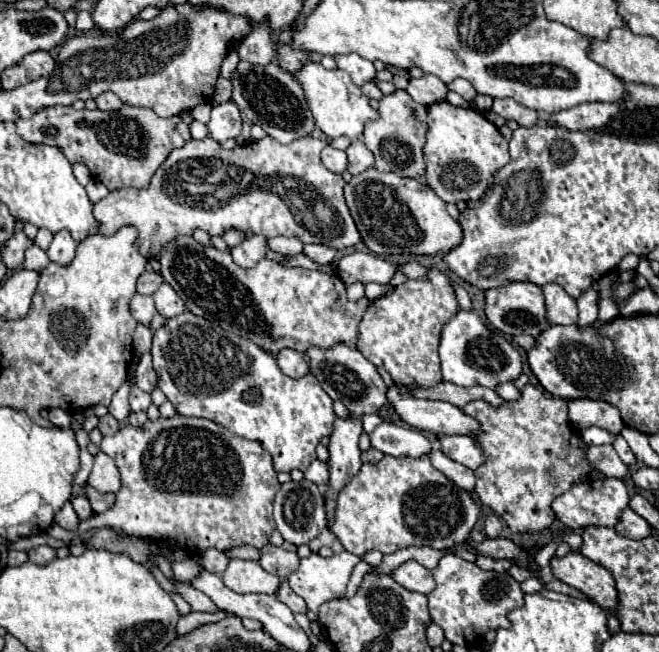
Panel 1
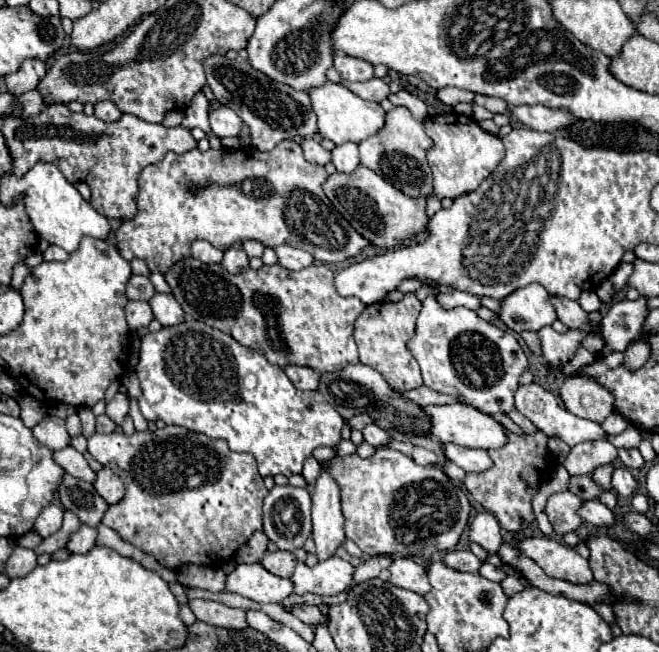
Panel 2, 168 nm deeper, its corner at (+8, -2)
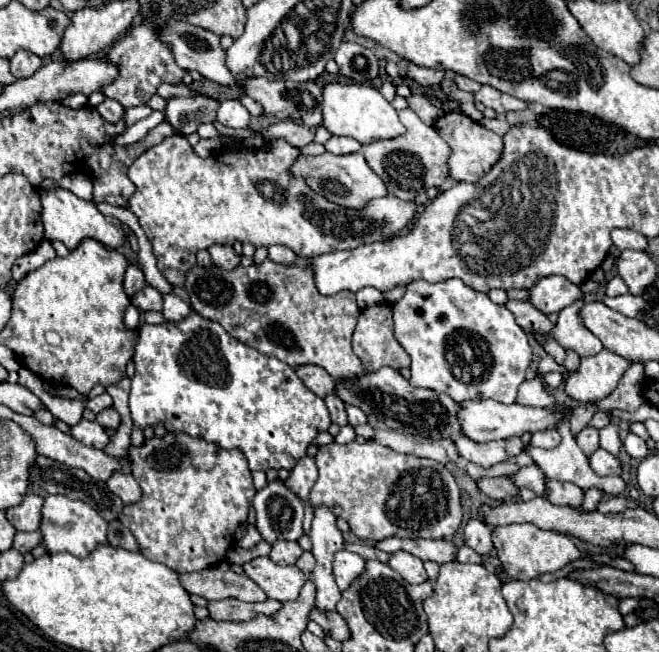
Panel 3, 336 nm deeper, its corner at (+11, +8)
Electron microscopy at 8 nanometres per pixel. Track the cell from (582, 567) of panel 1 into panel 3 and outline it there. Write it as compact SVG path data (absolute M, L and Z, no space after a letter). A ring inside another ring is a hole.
M514 523L506 527L494 527L492 531L492 543L498 551L498 557L502 561L502 567L506 569L510 579L534 579L542 573L554 573L566 567L568 563L576 561L582 557L570 535L566 533L556 533L556 531L544 531L536 529L534 525L528 523Z

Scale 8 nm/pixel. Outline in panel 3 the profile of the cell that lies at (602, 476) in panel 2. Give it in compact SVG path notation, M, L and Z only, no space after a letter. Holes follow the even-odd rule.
M610 423L608 427L600 429L600 447L602 447L602 449L606 449L608 453L612 453L612 455L618 455L618 453L620 453L622 443L620 443L620 439L618 439L616 425L612 425L612 423Z

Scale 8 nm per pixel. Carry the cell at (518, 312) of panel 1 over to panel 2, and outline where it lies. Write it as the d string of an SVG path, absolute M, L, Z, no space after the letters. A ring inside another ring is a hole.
M531 283L503 299L499 319L511 331L521 333L539 331L545 325L553 325L553 321L557 321L557 315L551 303L551 293L543 285Z

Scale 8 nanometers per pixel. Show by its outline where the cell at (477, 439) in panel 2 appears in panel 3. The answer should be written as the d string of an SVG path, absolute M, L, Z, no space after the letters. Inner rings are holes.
M492 399L460 403L456 417L458 417L462 433L468 439L478 441L478 443L494 441L494 439L508 439L508 437L514 437L514 435L522 435L524 431L536 433L540 429L556 427L556 421L552 421L552 417L548 417L548 413L544 413L544 409L528 409L528 407L518 405L518 403L500 405L498 401L492 401Z

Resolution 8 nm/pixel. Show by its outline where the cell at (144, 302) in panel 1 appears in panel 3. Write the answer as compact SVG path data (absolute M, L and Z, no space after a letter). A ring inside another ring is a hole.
M144 287L142 291L138 291L132 299L132 305L140 311L160 311L162 305L162 295L154 289L154 287Z

